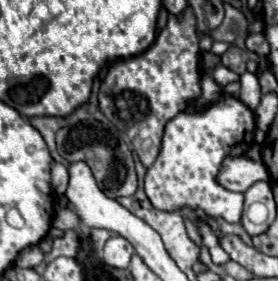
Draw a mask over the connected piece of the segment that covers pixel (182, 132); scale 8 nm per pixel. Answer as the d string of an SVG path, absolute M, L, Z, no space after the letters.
M226 93L202 111L178 113L166 125L162 151L144 179L144 189L152 205L164 211L178 211L188 205L190 209L202 211L206 217L224 217L230 223L240 221L244 195L220 187L216 173L224 157L244 155L250 149L254 127L254 113L240 99Z

